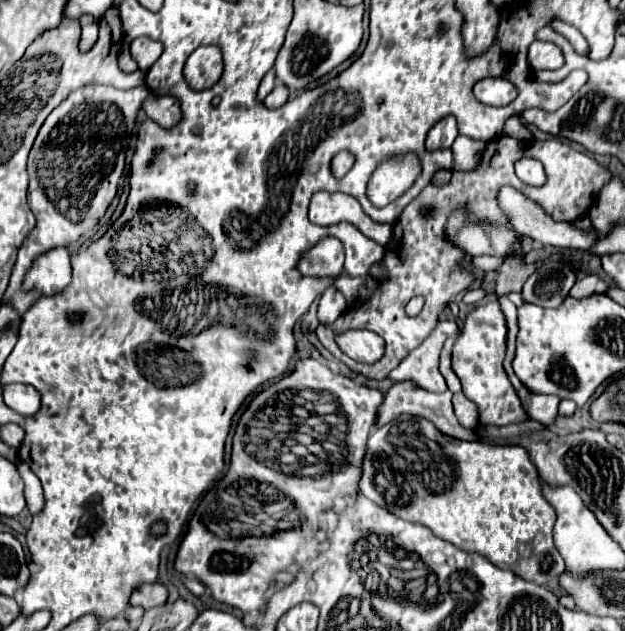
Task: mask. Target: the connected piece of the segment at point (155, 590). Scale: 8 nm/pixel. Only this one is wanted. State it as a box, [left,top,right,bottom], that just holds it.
[130,584,168,608]

